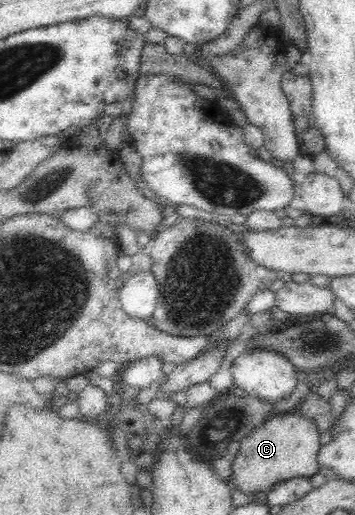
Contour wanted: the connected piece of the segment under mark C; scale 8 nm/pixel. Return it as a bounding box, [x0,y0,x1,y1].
[227,410,321,497]

